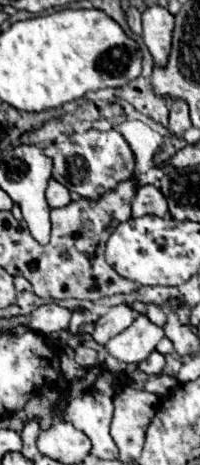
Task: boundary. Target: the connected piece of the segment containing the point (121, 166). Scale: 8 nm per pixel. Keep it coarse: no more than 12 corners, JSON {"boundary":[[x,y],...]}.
{"boundary":[[115,129],[73,133],[43,149],[53,179],[97,201],[133,177]]}

